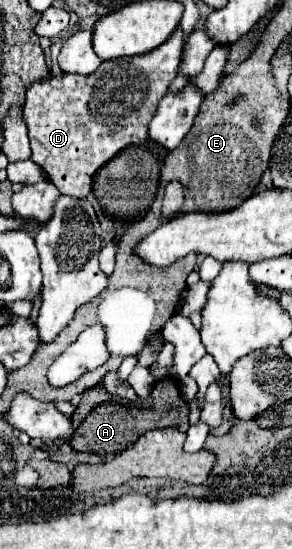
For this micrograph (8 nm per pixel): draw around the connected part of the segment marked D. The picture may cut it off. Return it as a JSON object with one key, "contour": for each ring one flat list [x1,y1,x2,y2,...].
{"contour":[[177,27,173,35,165,43,161,43,161,47,145,55,103,61,93,75,81,77,73,73,63,73,59,77,51,77,49,81,31,83,23,107,23,121,27,123,31,151,33,151,31,159,47,173,49,181,61,193,73,197,85,197,91,191,93,175,99,167,103,167,127,145,141,145,147,141,149,121,153,119,153,113,157,111,157,105,163,99,163,95,169,91,171,81,177,77,177,67,181,63,181,49,183,49,183,29]]}

